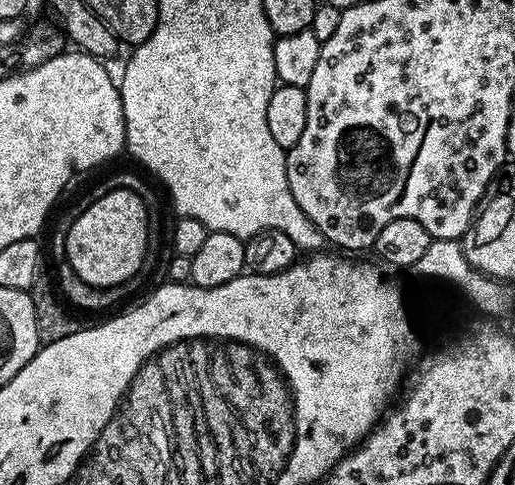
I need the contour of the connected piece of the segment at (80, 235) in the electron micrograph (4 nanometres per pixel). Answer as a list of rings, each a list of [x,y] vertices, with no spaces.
[[[120,188],[87,204],[85,208],[86,210],[71,223],[70,230],[66,233],[65,264],[70,265],[72,271],[76,271],[76,275],[80,275],[80,279],[84,279],[84,283],[101,289],[133,282],[138,276],[142,263],[148,257],[146,244],[150,241],[150,221],[152,221],[151,214],[146,212],[141,196],[130,189]]]

